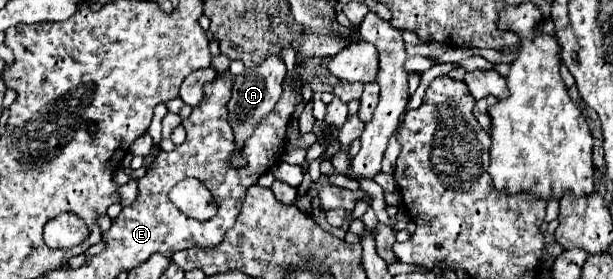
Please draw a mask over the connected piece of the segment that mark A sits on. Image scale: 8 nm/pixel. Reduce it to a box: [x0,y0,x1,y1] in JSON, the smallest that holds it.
[227,57,287,145]

